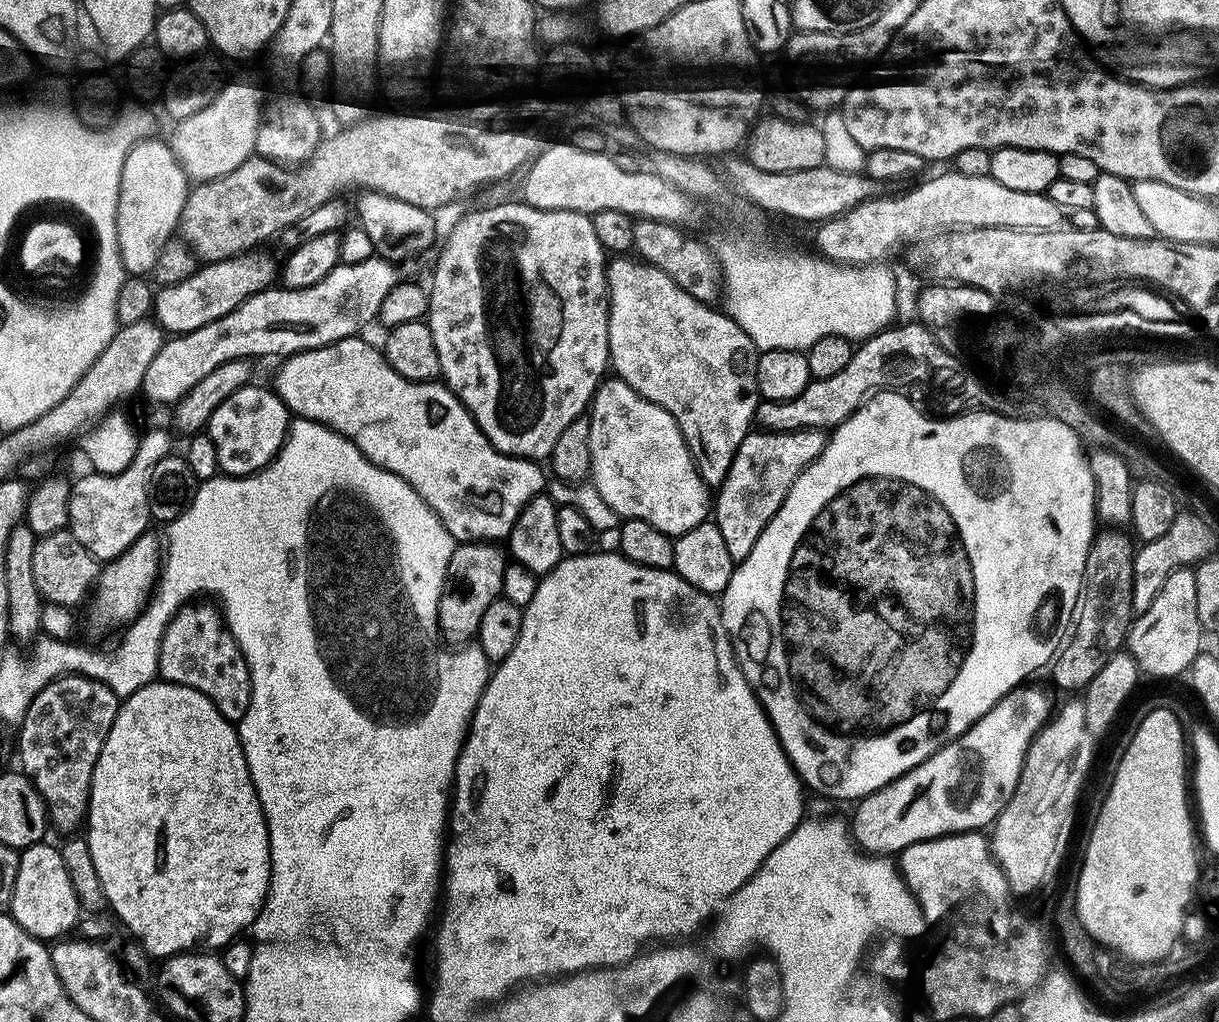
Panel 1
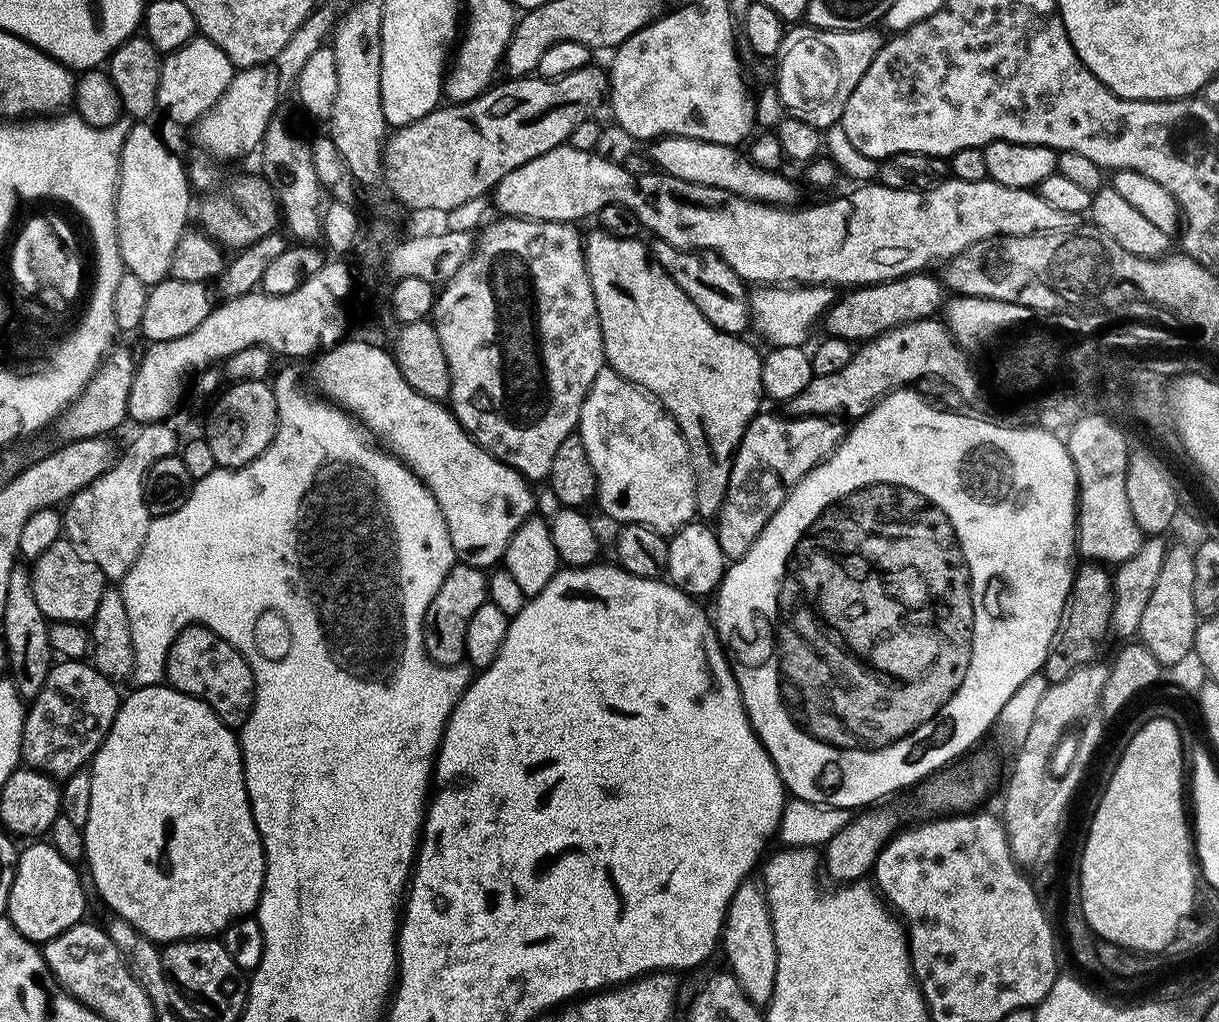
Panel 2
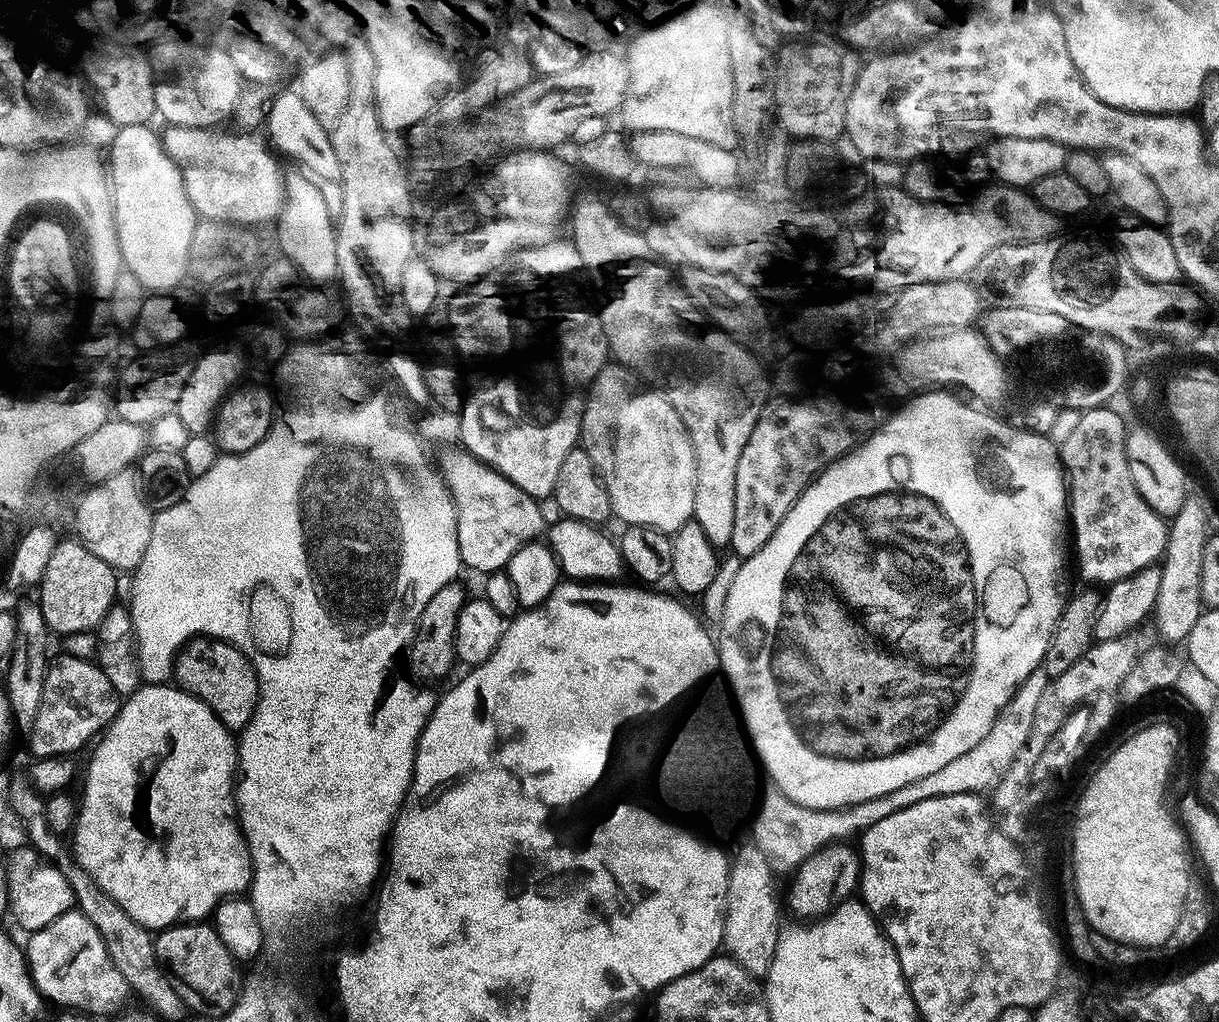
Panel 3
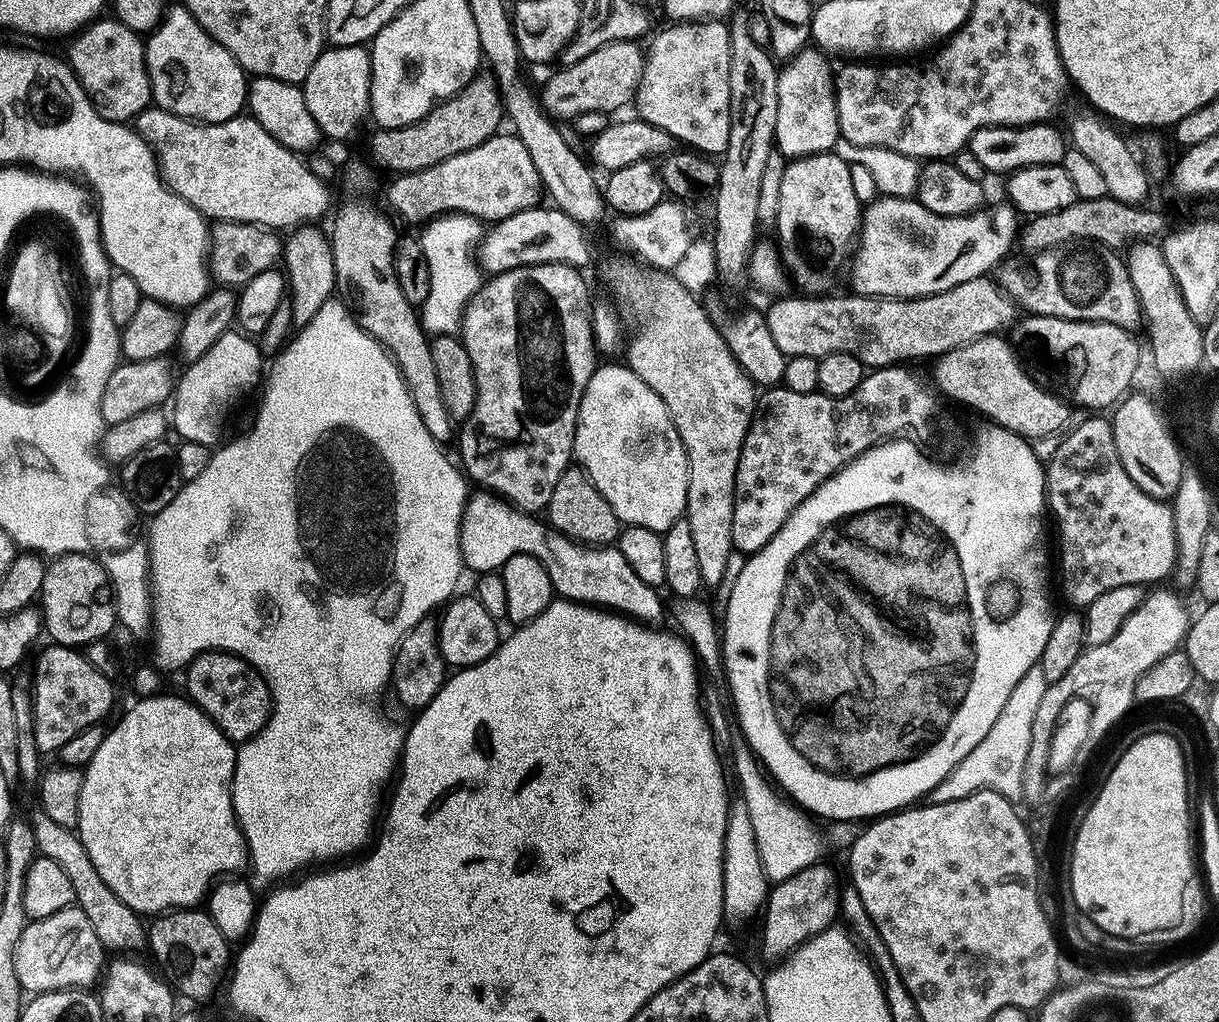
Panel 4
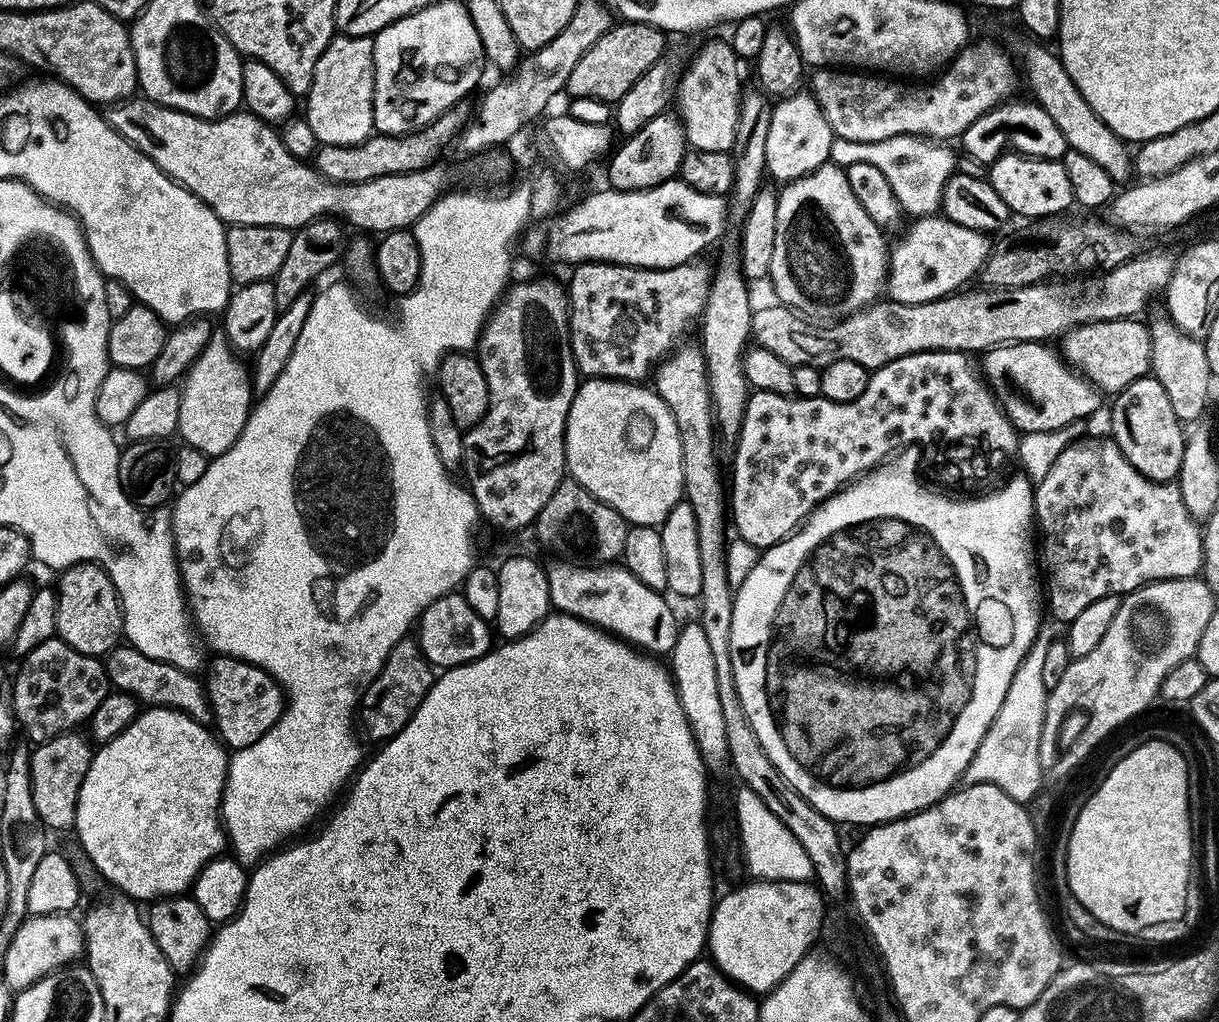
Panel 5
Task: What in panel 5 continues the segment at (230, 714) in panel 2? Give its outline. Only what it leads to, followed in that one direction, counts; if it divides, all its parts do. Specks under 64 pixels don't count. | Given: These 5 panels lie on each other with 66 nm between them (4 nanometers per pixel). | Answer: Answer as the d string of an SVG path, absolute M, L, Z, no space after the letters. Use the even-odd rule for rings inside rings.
M220 656L213 662L212 669L208 672L208 678L206 677L206 691L211 708L211 719L217 728L215 731L218 733L219 739L233 753L241 752L243 748L257 744L270 730L274 730L276 723L284 716L286 697L283 688L277 684L275 678L258 666L247 664L244 660L235 660L232 656Z

